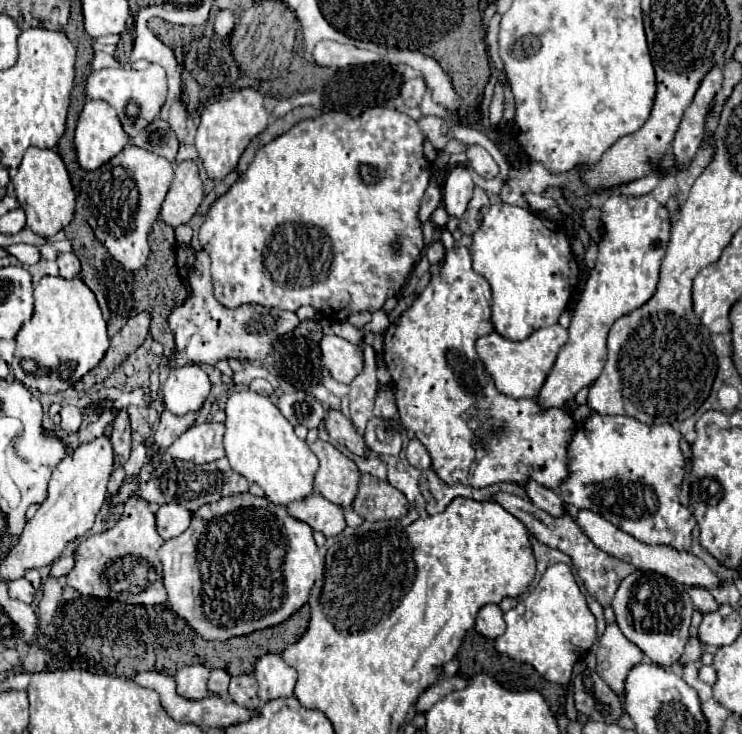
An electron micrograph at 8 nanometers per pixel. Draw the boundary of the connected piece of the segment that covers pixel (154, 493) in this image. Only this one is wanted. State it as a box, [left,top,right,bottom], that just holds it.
[113,458,249,512]

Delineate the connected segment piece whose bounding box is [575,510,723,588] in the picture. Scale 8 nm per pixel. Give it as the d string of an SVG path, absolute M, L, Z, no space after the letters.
M579 510L577 516L575 516L575 522L577 526L583 530L583 534L597 546L601 548L603 552L615 556L615 558L621 558L629 564L633 564L635 568L639 570L651 570L651 572L657 572L661 576L667 576L667 578L673 578L675 582L681 582L681 584L687 584L687 586L703 586L703 588L719 588L723 582L721 578L703 562L699 560L697 556L689 554L689 552L677 552L675 548L671 546L649 546L649 544L643 544L639 542L637 538L633 538L631 534L619 530L617 526L613 526L609 520L605 520L603 516L591 512L591 510Z

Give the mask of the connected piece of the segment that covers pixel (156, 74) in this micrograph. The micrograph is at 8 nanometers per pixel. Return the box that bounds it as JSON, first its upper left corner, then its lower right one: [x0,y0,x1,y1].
[85,64,167,136]

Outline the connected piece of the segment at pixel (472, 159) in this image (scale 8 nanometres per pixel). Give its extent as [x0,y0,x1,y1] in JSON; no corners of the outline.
[465,144,499,178]

